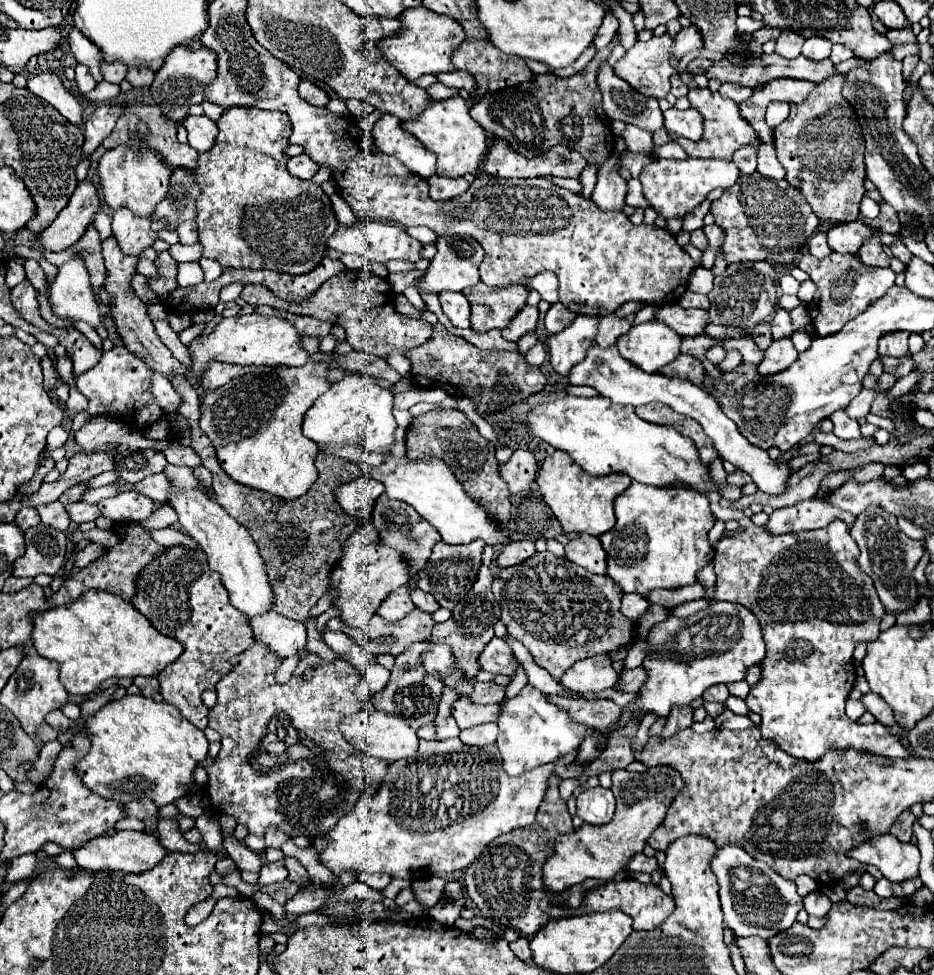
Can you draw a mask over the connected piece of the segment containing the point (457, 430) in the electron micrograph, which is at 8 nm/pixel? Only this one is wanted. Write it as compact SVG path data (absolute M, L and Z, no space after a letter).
M433 409L421 417L411 419L405 435L405 447L409 459L437 457L455 469L457 479L463 483L465 491L479 499L501 523L509 521L511 513L511 493L507 483L499 475L499 465L495 459L495 447L481 437L477 427L467 419L465 413L457 409Z

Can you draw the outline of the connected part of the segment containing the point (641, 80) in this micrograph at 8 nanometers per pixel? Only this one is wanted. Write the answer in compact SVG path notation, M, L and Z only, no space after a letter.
M665 33L665 35L661 35L661 37L653 37L653 39L647 41L647 43L637 41L637 43L625 53L625 57L615 63L615 73L617 73L621 79L625 79L625 81L627 81L633 89L637 89L639 93L651 95L651 97L655 97L655 99L663 99L663 97L669 93L669 89L671 89L671 85L669 85L669 77L673 75L673 69L671 69L671 65L669 65L669 47L671 47L671 43L673 43L673 39L671 39L669 33Z

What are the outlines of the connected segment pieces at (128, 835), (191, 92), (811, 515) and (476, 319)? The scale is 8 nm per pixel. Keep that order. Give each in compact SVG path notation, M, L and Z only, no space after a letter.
M115 831L111 835L99 835L87 845L71 851L77 865L85 871L127 871L127 873L141 873L151 869L159 859L167 855L167 849L149 833L139 831Z
M179 45L179 49L173 49L169 53L169 57L165 59L165 65L157 71L155 81L151 85L151 95L153 95L153 101L161 107L161 111L173 123L181 123L187 115L187 109L193 103L201 103L205 99L203 97L205 87L211 85L211 81L215 81L215 77L217 77L217 57L211 49L201 47L201 49L193 51L193 49Z
M817 499L801 501L793 507L775 509L769 517L765 529L771 535L783 535L787 531L803 531L803 529L821 529L827 527L835 517L843 519L849 527L853 525L853 515L847 511L841 511L833 505L825 505Z
M479 281L475 287L465 289L463 293L469 297L469 291L475 295L471 297L471 323L477 333L506 327L509 319L525 305L527 299L527 289L523 289L523 285L491 289Z

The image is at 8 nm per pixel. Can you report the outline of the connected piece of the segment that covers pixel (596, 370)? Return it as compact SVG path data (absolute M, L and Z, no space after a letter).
M599 345L591 347L587 351L587 357L575 365L571 369L571 373L567 375L569 383L573 385L589 385L595 391L599 391L599 395L609 397L615 403L621 405L645 405L651 401L661 401L665 405L669 405L675 413L693 417L695 421L701 423L703 431L713 439L713 447L719 451L721 459L731 461L735 467L743 469L745 473L751 475L753 483L771 495L783 493L785 481L789 479L789 467L785 461L773 461L767 451L751 445L737 429L737 425L719 409L719 403L713 401L711 395L707 395L703 389L699 389L697 385L691 385L689 381L681 381L677 377L663 377L663 373L643 373L641 369L635 369L635 365L631 365L629 361L623 361L621 353L617 351L617 347L609 347L609 349L601 349Z

